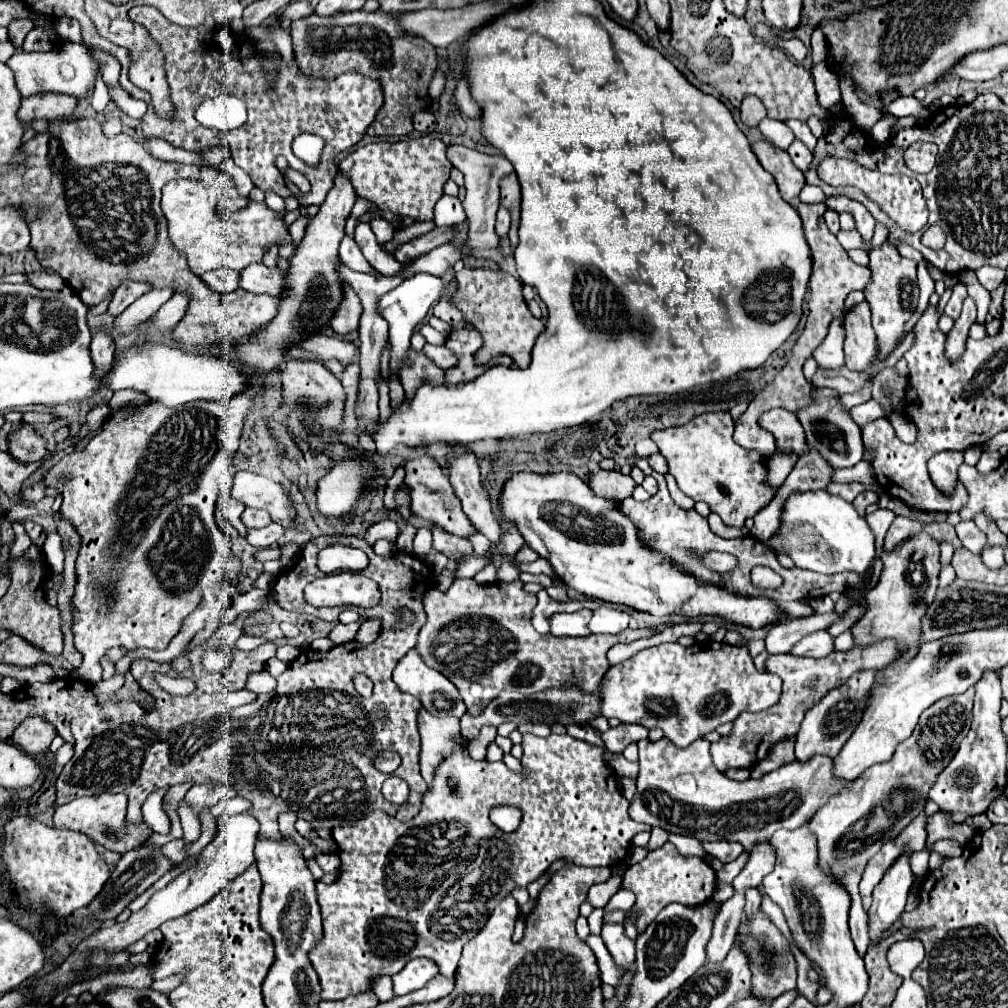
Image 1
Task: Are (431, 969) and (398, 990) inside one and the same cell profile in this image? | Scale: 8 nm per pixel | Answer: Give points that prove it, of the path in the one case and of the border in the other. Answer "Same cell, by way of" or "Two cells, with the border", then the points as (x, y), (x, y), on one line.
Same cell, by way of (414, 983)

